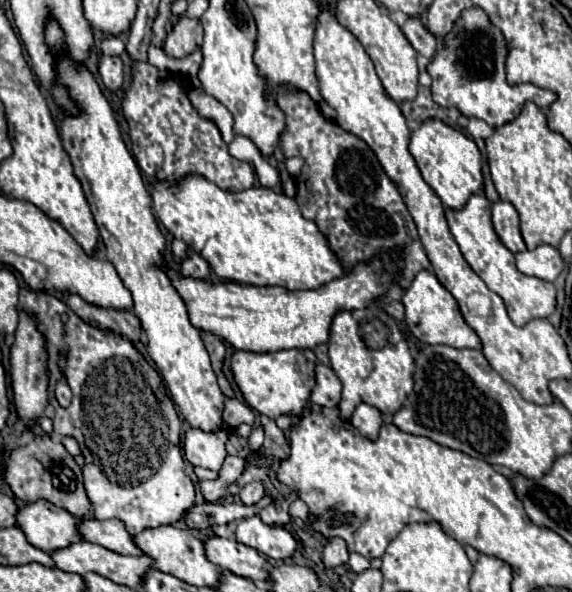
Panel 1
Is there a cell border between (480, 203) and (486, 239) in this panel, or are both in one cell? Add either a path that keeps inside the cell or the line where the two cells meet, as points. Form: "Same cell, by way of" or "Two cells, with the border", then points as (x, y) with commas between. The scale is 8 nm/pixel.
Same cell, by way of (474, 208), (480, 211), (485, 215)

